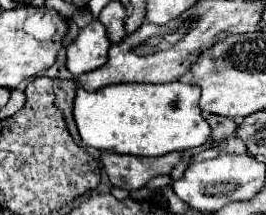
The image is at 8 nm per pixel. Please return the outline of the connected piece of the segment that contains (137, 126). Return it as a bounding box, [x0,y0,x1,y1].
[75,80,211,156]

